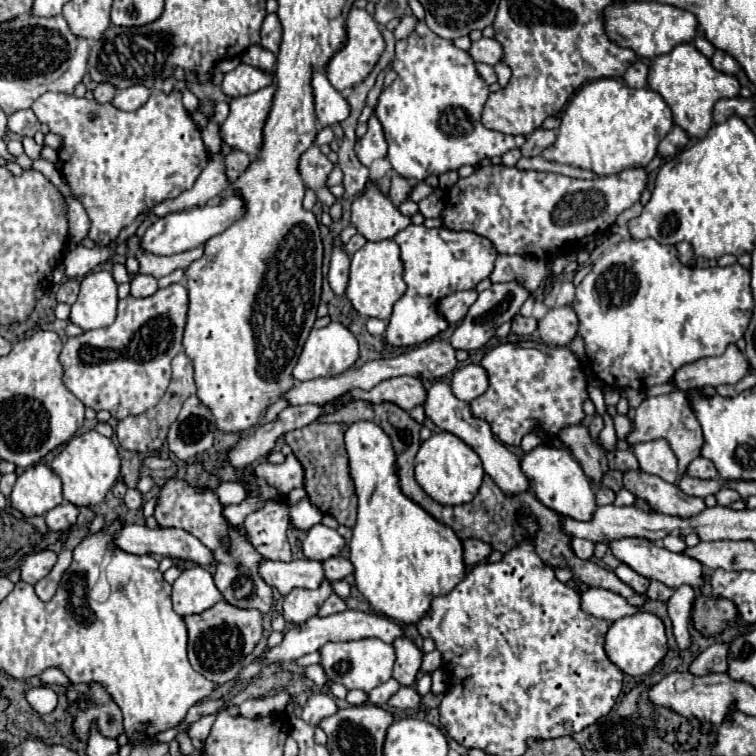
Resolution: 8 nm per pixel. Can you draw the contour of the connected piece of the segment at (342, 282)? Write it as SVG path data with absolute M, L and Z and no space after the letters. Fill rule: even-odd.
M334 247L332 251L332 261L330 261L330 271L328 271L328 283L336 295L344 295L346 285L348 285L348 263L350 257L344 255L342 247Z

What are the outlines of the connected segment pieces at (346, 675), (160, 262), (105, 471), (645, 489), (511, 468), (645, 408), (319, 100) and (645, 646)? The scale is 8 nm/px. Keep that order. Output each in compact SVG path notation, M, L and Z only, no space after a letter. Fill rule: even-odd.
M374 637L344 643L326 643L320 649L320 657L322 657L320 665L332 683L340 683L346 689L362 689L362 691L372 691L374 687L386 683L392 677L392 667L396 659L394 647Z
M130 237L128 239L128 251L134 253L134 257L138 259L140 263L140 271L146 273L146 275L152 275L156 279L164 277L164 275L170 275L174 269L186 269L192 261L200 259L202 253L204 253L204 247L196 247L196 249L190 249L190 251L184 251L184 253L176 253L176 255L168 255L168 257L162 257L162 255L154 255L154 253L148 253L140 247L140 237Z
M86 431L82 435L72 437L64 445L64 449L50 463L50 469L62 479L64 499L68 503L76 507L92 507L92 505L98 505L116 483L120 475L120 457L114 443L108 437L96 431Z
M626 471L624 489L634 493L636 497L646 499L658 513L664 515L690 519L706 509L700 497L684 495L676 485L664 483L660 477L648 475L644 471Z
M442 381L434 383L434 385L428 389L428 399L426 399L426 403L424 403L424 409L426 409L428 419L432 419L432 423L434 423L438 429L458 435L464 443L468 443L468 445L480 455L480 459L482 459L482 463L484 463L486 475L502 489L502 493L504 493L506 497L514 497L514 495L520 495L520 493L528 491L528 479L526 479L526 475L524 475L522 469L520 469L520 459L518 459L514 453L510 453L510 451L492 435L488 423L484 423L482 419L474 419L474 417L472 417L468 403L464 403L464 401L460 401L460 399L456 401L456 397L454 397L450 385L446 385L446 383L442 383Z
M674 391L674 393L658 395L658 397L646 397L640 403L640 407L636 409L636 417L634 417L634 429L628 435L628 443L636 445L636 443L652 441L652 439L666 439L670 443L672 451L678 457L680 477L686 473L686 467L690 465L690 461L700 457L704 437L700 431L700 423L692 411L690 399L686 397L684 391Z
M314 71L310 85L312 85L312 95L314 95L316 119L320 127L324 125L332 127L336 123L342 123L348 117L350 107L342 99L342 95L328 83L324 71Z
M638 611L634 615L622 617L618 621L614 621L606 633L604 639L604 651L608 655L608 659L620 667L624 673L628 675L644 675L650 669L654 669L654 665L666 655L668 651L668 639L666 639L666 629L664 623L648 613L648 611Z

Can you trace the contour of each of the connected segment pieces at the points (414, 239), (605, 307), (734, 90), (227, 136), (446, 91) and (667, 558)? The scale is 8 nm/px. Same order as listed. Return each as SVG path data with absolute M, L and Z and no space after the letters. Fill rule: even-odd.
M408 225L394 235L394 241L400 247L408 291L394 305L384 337L392 347L410 347L436 337L448 327L446 319L436 309L436 301L454 291L474 289L482 279L490 277L498 255L488 239L468 231L448 231L446 227L426 229L424 225Z
M644 239L644 241L620 241L612 251L604 253L592 267L592 271L582 279L580 287L576 287L576 299L572 303L578 319L580 319L580 337L584 339L584 345L586 345L586 355L590 359L590 365L596 373L596 377L614 387L614 389L626 389L626 387L632 387L632 389L648 389L652 385L660 385L660 383L668 383L672 381L674 373L682 367L682 365L688 365L696 359L702 359L702 357L708 357L708 355L722 355L728 347L728 343L732 341L738 341L748 323L750 323L750 317L752 317L752 307L754 307L754 299L752 299L752 289L750 289L750 277L748 277L748 269L744 269L742 265L734 263L730 267L708 267L708 269L700 269L700 267L686 267L678 261L678 255L676 255L676 247L674 245L660 245L656 243L654 239Z
M682 43L670 53L656 57L648 73L648 87L660 93L662 99L668 103L674 123L696 139L702 139L710 131L714 103L724 97L736 97L740 91L738 79L734 75L716 71L710 65L710 59L704 57L692 43Z
M268 85L244 97L230 99L230 115L220 125L222 139L252 157L262 149L262 129L272 107L276 85Z
M420 21L414 29L414 35L396 41L394 71L398 73L398 77L380 93L374 113L384 129L388 143L388 161L392 163L392 169L402 177L422 181L428 175L442 175L462 165L478 165L486 157L500 157L510 149L522 147L524 137L496 135L496 131L482 125L480 115L482 105L488 99L488 85L480 79L480 75L476 75L476 67L472 59L468 59L468 53L454 47L452 41L436 37L426 23Z
M618 539L616 543L610 543L610 549L622 563L628 563L636 573L640 573L648 579L656 579L656 581L668 585L670 589L678 589L680 585L690 585L692 589L698 591L704 585L704 565L700 561L696 561L684 553L672 553L664 547L656 547L648 539Z

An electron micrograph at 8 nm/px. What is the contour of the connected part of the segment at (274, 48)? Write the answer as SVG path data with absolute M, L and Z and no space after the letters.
M276 13L266 15L264 25L262 25L262 31L260 31L260 37L262 37L260 43L266 49L270 49L272 53L278 53L278 47L280 47L280 41L282 41L282 25L280 25Z

